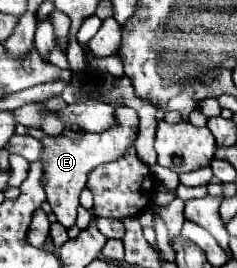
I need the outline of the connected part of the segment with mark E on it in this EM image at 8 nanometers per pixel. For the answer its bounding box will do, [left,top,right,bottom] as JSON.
[40,105,138,229]

